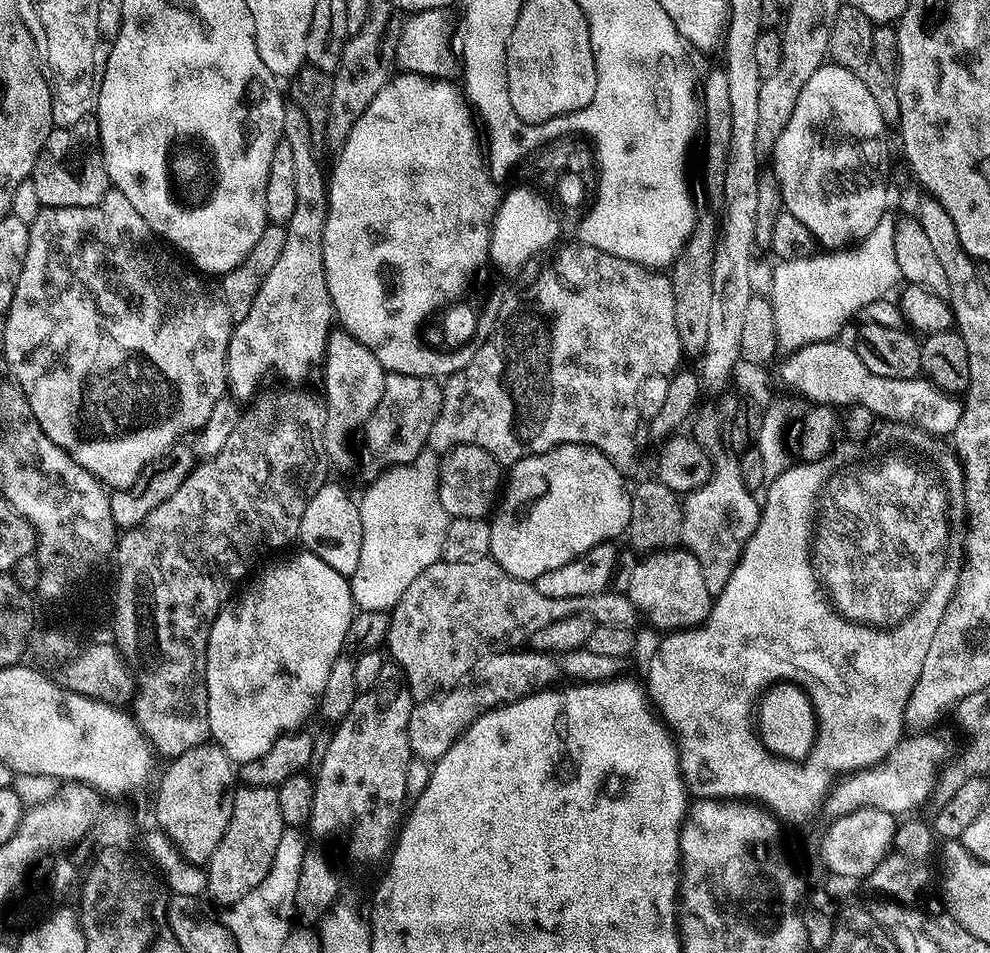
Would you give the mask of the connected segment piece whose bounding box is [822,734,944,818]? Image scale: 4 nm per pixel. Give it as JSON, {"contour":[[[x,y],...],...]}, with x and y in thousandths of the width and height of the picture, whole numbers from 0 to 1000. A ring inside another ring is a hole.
{"contour":[[[941,770],[917,771],[901,782],[901,786],[893,791],[891,797],[885,799],[877,806],[867,806],[849,813],[837,826],[836,833],[830,841],[830,851],[832,850],[836,858],[859,854],[873,847],[885,847],[887,850],[902,854],[924,853],[921,851],[936,837],[941,829],[941,821],[945,814],[944,804],[954,787],[949,783],[947,773],[937,772]]]}

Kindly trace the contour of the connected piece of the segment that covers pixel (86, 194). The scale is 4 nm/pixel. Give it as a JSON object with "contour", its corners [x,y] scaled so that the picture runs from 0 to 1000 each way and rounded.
{"contour":[[[54,133],[46,145],[44,155],[36,167],[36,173],[30,186],[30,197],[36,205],[37,215],[46,218],[82,218],[83,216],[95,216],[105,207],[105,203],[111,196],[109,179],[105,173],[104,163],[96,162],[85,172],[81,180],[81,189],[65,173],[65,167],[69,164],[69,154],[73,151],[74,140],[67,134]]]}

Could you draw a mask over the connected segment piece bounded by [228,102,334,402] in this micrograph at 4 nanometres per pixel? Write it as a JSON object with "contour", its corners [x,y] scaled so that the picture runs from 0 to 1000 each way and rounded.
{"contour":[[[296,107],[287,110],[287,141],[285,146],[293,149],[293,157],[297,157],[297,225],[293,225],[289,236],[289,258],[285,267],[281,267],[281,275],[277,275],[273,288],[261,300],[261,308],[257,308],[257,321],[248,334],[237,337],[234,354],[230,360],[230,411],[239,421],[251,422],[260,414],[259,402],[263,395],[276,386],[287,395],[307,395],[315,385],[322,383],[327,377],[331,364],[331,349],[337,344],[337,328],[333,304],[329,300],[327,286],[327,242],[331,228],[331,191],[329,180],[323,177],[319,169],[317,148],[313,141],[313,128],[309,128],[309,120]]]}

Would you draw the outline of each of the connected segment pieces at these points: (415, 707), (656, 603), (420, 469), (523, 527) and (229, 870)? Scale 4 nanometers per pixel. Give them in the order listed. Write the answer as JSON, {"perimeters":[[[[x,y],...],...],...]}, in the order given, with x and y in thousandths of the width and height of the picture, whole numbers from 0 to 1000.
{"perimeters":[[[[536,682],[502,684],[493,689],[491,700],[493,702],[489,705],[486,718],[462,720],[456,726],[439,730],[437,735],[417,738],[412,759],[412,778],[419,796],[433,800],[444,797],[446,791],[451,791],[451,787],[455,787],[461,775],[487,749],[497,743],[523,737],[528,730],[536,730],[538,726],[557,723],[563,717],[561,714],[568,709],[561,687]]],[[[684,573],[681,575],[672,575],[669,579],[660,579],[652,582],[649,586],[643,587],[642,593],[640,594],[640,602],[636,607],[636,619],[632,622],[634,631],[642,637],[643,643],[647,647],[651,646],[660,655],[663,659],[668,659],[668,664],[674,665],[684,661],[698,661],[703,658],[704,655],[711,654],[714,651],[717,640],[721,633],[721,626],[717,623],[717,619],[713,619],[713,611],[709,611],[709,598],[705,594],[705,586],[701,586],[701,581],[697,581],[690,574]]],[[[429,472],[422,476],[422,481],[418,481],[409,487],[398,487],[389,490],[388,496],[373,510],[368,516],[368,522],[363,522],[364,542],[366,544],[366,581],[362,586],[362,598],[358,598],[358,602],[354,605],[356,615],[356,633],[363,641],[366,642],[392,642],[399,638],[400,634],[406,627],[406,623],[410,623],[410,615],[414,615],[414,611],[418,611],[418,607],[422,607],[422,602],[426,602],[426,598],[430,598],[430,594],[438,594],[440,589],[446,584],[446,568],[451,565],[451,552],[454,542],[451,535],[446,535],[446,527],[442,523],[442,497],[444,496],[445,480],[435,472]]],[[[566,466],[555,474],[527,481],[516,488],[514,495],[517,496],[512,496],[507,519],[495,541],[495,583],[511,602],[539,611],[547,602],[592,581],[592,577],[633,559],[638,530],[635,509],[630,509],[631,501],[604,471],[592,466]]],[[[239,826],[234,834],[234,857],[228,867],[228,875],[224,875],[220,892],[216,892],[208,908],[209,939],[214,939],[223,951],[248,942],[248,938],[253,938],[253,934],[273,917],[277,895],[288,868],[279,828]]]]}

